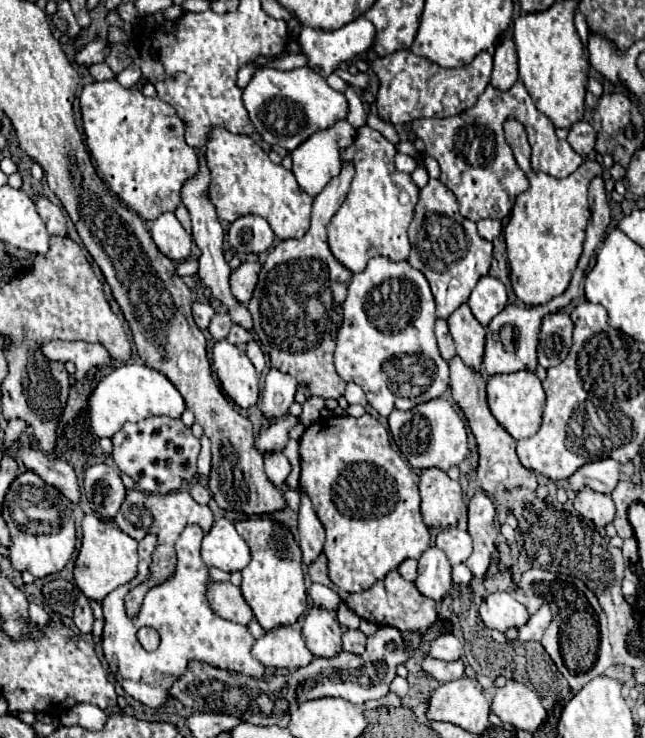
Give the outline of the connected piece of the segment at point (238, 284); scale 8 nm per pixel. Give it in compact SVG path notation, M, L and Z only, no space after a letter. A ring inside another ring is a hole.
M241 263L241 267L237 267L233 273L231 273L231 293L233 297L247 305L251 295L253 295L253 289L257 285L257 275L261 271L261 263Z

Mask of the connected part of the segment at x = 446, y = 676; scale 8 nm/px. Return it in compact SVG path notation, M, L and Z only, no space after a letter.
M423 655L423 669L429 671L441 683L447 683L447 681L455 681L455 679L461 679L463 677L465 663L463 661L445 663L445 661L437 661L437 659L431 659L431 657Z

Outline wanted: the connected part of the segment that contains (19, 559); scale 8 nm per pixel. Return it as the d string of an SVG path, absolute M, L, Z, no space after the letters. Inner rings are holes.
M25 471L11 483L5 495L3 517L13 539L9 559L17 571L29 571L33 577L47 577L65 569L75 551L77 531L73 505L61 491L47 485L37 473Z

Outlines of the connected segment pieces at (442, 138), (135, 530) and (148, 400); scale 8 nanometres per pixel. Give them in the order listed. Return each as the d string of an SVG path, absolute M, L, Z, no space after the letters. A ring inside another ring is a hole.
M521 81L509 91L497 91L493 85L487 85L477 103L461 115L447 119L423 117L413 121L413 131L425 141L425 151L439 161L439 181L457 197L461 215L471 221L485 217L503 219L513 209L515 197L529 187L525 173L515 163L513 151L503 137L503 123L509 117L515 117L525 125L533 151L531 165L535 171L545 171L551 177L563 179L581 167L583 157L577 155L567 141L557 139L553 123L535 107Z
M137 489L127 491L127 497L119 509L119 513L115 515L115 525L127 533L133 539L143 539L147 533L157 535L157 546L152 555L152 563L150 565L150 573L145 583L137 585L135 591L129 591L125 597L125 607L127 613L133 617L137 615L145 593L149 591L149 587L157 587L157 583L165 583L165 579L171 579L176 567L175 539L177 535L187 527L187 525L199 525L205 533L211 529L213 525L213 513L211 509L205 505L199 505L193 501L193 497L189 495L189 491L171 491L167 495L159 495L159 493L143 493Z
M127 363L109 373L101 383L95 387L89 399L89 415L91 427L97 437L113 437L127 421L141 421L147 417L167 415L167 417L181 417L185 411L185 401L177 387L159 371L143 365L143 363Z

